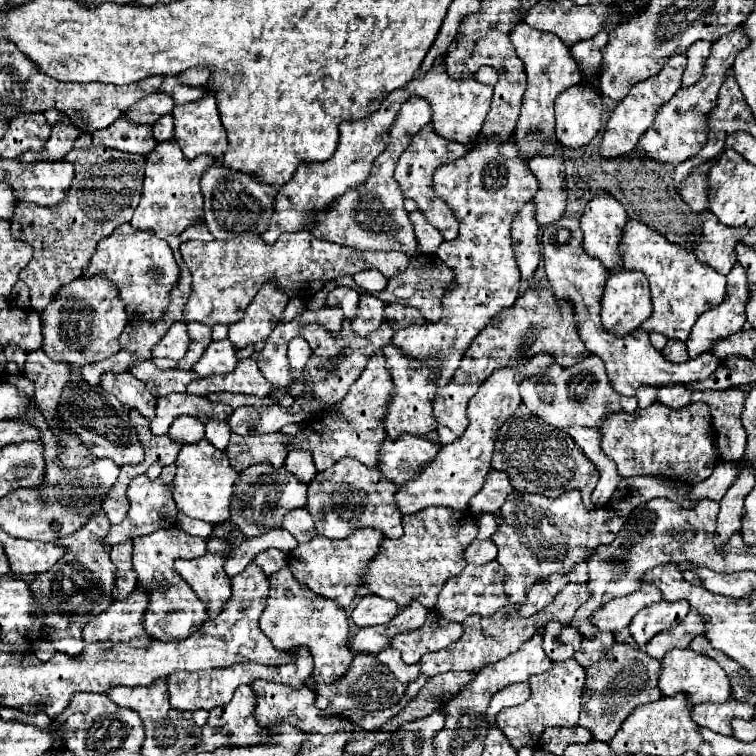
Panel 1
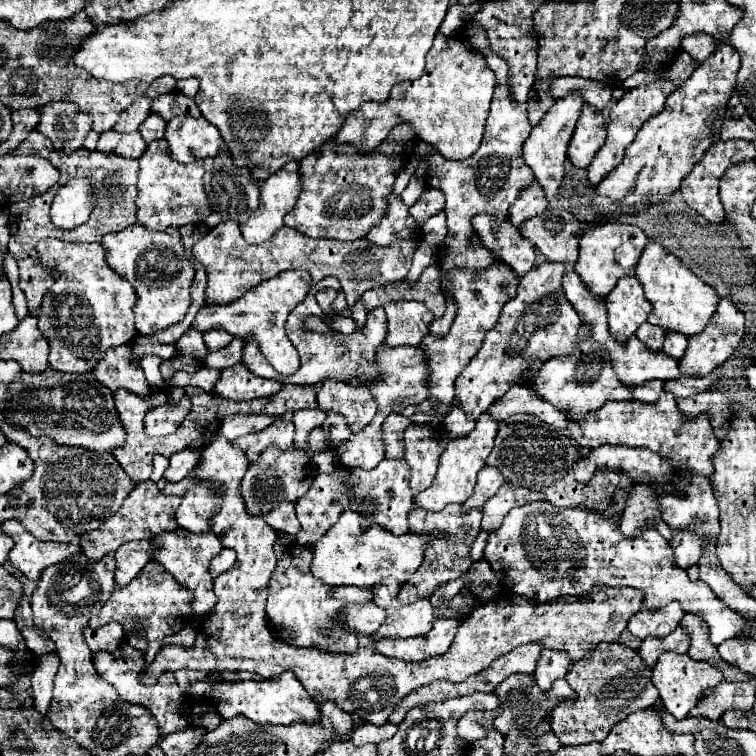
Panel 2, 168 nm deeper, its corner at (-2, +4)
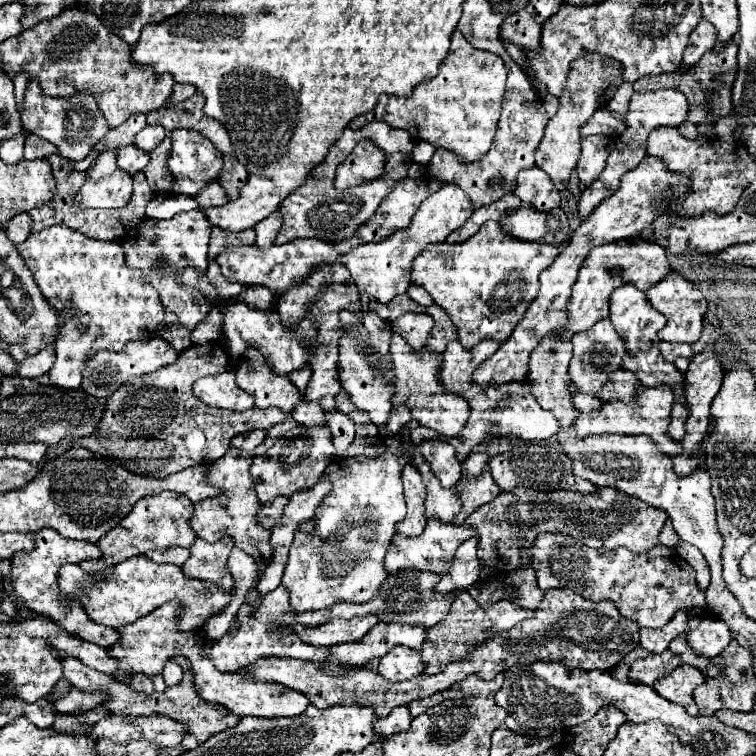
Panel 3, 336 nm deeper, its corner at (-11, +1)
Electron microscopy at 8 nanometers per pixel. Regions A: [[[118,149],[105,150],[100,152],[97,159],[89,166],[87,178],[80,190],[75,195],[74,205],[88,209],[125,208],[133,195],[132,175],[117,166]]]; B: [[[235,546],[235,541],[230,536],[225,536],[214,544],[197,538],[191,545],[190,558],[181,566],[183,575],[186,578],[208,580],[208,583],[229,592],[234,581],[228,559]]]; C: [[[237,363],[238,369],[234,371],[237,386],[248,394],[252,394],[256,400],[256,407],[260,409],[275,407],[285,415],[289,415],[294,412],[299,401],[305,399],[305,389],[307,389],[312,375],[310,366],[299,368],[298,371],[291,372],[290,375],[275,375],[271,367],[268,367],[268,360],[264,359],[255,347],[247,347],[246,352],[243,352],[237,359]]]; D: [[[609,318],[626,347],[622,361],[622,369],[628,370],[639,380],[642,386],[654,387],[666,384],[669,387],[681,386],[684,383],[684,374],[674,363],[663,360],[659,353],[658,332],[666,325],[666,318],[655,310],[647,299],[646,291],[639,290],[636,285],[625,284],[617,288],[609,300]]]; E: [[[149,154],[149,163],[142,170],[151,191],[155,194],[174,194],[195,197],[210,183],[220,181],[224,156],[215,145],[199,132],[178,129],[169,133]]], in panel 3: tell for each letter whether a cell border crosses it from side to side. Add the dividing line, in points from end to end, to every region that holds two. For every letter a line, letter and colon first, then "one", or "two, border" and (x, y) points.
A: one
B: one
C: two, border (288, 375), (288, 379), (300, 391), (302, 399)
D: one
E: two, border (169, 134), (171, 150), (166, 160), (166, 167), (172, 181), (171, 193)

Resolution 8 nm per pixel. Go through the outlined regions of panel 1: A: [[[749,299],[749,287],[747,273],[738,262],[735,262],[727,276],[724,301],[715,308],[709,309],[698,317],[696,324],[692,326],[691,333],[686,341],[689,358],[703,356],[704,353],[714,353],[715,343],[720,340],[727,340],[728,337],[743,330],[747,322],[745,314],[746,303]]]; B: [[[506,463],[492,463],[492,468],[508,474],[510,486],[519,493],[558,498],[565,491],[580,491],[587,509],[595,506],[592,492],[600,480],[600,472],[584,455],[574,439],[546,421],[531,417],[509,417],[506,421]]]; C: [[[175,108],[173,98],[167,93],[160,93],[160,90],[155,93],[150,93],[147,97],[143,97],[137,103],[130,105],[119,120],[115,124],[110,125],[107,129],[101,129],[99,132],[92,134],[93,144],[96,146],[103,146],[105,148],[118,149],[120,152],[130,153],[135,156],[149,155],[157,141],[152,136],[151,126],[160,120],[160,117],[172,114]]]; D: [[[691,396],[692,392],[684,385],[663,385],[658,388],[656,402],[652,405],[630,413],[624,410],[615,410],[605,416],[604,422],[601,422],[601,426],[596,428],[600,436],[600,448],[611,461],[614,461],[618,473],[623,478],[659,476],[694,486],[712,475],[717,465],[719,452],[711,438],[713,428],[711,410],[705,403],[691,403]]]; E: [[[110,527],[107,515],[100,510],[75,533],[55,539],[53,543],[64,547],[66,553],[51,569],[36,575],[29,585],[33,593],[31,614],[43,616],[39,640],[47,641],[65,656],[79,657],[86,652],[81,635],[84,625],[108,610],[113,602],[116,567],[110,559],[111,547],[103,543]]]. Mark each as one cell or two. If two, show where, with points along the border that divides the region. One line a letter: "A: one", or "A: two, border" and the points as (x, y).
A: one
B: one
C: two, border (122, 117), (133, 124), (150, 126)
D: two, border (690, 401), (679, 408), (672, 408), (666, 404), (656, 402)
E: one

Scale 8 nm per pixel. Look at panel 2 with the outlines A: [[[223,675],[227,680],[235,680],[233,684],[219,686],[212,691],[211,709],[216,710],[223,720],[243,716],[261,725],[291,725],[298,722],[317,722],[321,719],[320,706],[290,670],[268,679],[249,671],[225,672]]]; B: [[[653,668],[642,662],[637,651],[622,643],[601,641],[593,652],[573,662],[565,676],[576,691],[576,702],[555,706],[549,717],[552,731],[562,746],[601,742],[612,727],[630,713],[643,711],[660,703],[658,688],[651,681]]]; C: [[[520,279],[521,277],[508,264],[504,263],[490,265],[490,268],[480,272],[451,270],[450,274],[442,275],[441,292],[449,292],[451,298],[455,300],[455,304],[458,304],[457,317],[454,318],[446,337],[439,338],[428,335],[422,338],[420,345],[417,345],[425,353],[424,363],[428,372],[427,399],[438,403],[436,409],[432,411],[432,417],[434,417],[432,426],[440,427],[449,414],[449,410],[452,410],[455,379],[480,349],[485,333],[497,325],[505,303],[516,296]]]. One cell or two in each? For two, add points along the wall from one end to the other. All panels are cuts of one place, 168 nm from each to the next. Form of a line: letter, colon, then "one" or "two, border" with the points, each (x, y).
A: one
B: one
C: one

